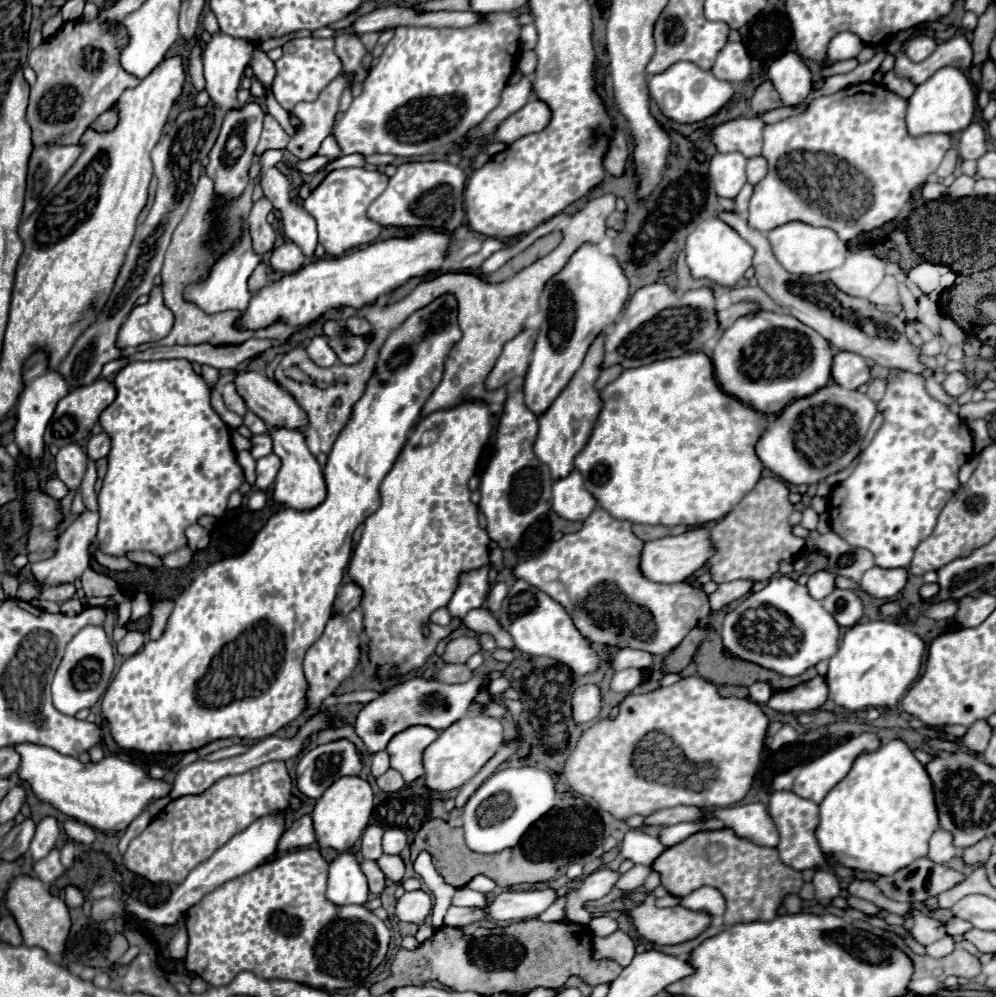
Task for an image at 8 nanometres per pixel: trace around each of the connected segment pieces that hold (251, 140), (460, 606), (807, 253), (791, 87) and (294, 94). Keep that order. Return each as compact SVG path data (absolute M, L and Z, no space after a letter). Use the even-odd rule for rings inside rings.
M250 101L244 107L230 109L226 113L220 135L208 155L210 163L206 167L206 175L210 179L214 179L218 195L222 195L226 199L234 199L248 185L248 181L250 181L248 169L250 169L250 163L254 161L254 149L256 149L260 133L262 133L262 121L264 121L264 111L256 101Z
M488 567L464 573L460 577L460 585L458 591L454 593L454 597L448 603L448 611L452 619L462 619L468 611L482 607L486 593L488 593L490 585L488 585Z
M802 221L784 223L784 225L768 231L766 237L772 245L774 257L784 265L784 269L788 269L790 273L796 273L796 275L816 275L822 271L836 269L844 263L846 253L848 253L846 243L842 243L832 229L812 227L812 225L802 223Z
M788 51L774 61L768 69L768 77L776 87L776 91L780 93L782 103L786 107L804 103L812 91L810 69L802 61L802 57L794 51Z
M312 37L294 39L294 41L288 41L282 49L284 49L284 55L276 61L278 75L274 79L272 91L284 109L292 109L300 101L314 101L318 97L318 93L342 69L342 63L334 53L334 39L332 37L330 39L312 39Z

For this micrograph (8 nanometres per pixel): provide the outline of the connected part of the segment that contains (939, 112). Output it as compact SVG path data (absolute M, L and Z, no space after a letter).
M942 67L938 69L926 83L918 85L914 95L908 99L906 111L906 127L908 133L918 137L926 133L958 133L972 123L976 111L976 91L970 79L964 75L962 69L956 67Z

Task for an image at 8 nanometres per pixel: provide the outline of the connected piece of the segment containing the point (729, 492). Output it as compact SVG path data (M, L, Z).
M688 353L684 357L654 361L652 365L626 369L626 371L622 371L622 375L616 381L612 381L610 385L606 385L600 391L600 397L602 397L602 411L598 415L598 421L594 425L594 431L592 431L586 447L576 457L576 469L582 473L586 489L596 497L598 505L602 509L606 509L612 517L626 519L626 521L632 521L632 523L642 523L642 525L664 525L664 527L676 527L676 525L692 527L692 525L714 523L714 521L722 519L724 515L728 515L730 509L734 505L738 505L738 501L748 491L752 491L754 485L760 481L760 475L762 475L764 467L754 453L754 445L756 445L756 441L760 439L760 435L766 427L766 417L758 411L754 411L750 405L746 405L746 403L738 401L736 397L724 393L716 385L712 361L708 359L706 353Z

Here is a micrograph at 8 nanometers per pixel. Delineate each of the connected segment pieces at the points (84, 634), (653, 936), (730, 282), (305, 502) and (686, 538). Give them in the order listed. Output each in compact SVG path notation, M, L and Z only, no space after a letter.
M102 625L84 627L66 647L62 663L52 681L54 707L64 715L76 715L80 709L90 709L106 691L114 671L114 653L108 651L108 635Z
M652 871L644 884L646 898L642 905L638 905L632 911L632 917L634 917L634 925L636 925L638 933L644 939L652 941L654 945L680 945L680 943L692 941L712 923L712 915L708 915L704 911L690 911L690 909L686 909L682 905L676 905L676 907L670 907L670 909L658 909L655 905L655 897L649 896L661 884L660 875L657 872Z
M718 217L700 223L688 235L684 251L686 251L686 263L694 279L710 279L724 287L734 287L744 277L746 269L752 265L752 255L754 255L754 247L748 245L730 225L726 225Z
M272 427L270 439L272 439L272 451L282 461L282 467L280 467L276 481L274 481L274 499L278 503L292 507L292 509L314 509L314 507L318 507L326 497L326 485L324 485L324 477L322 477L322 467L318 465L316 457L306 447L304 433L300 429Z
M700 527L700 529L692 529L692 531L686 531L686 533L676 535L676 537L664 537L664 539L648 541L644 545L644 553L642 553L642 559L640 559L640 569L650 581L678 583L678 581L690 579L698 569L702 569L708 563L708 559L714 553L716 553L716 547L712 543L710 531Z

